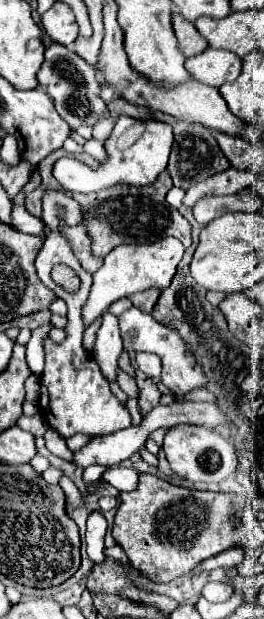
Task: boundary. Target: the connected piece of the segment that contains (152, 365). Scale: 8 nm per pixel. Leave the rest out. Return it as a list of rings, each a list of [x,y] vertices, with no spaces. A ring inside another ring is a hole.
[[[139,352],[137,354],[137,364],[139,364],[139,370],[145,372],[147,376],[151,378],[157,378],[161,374],[161,360],[157,354],[147,354],[147,352]]]

